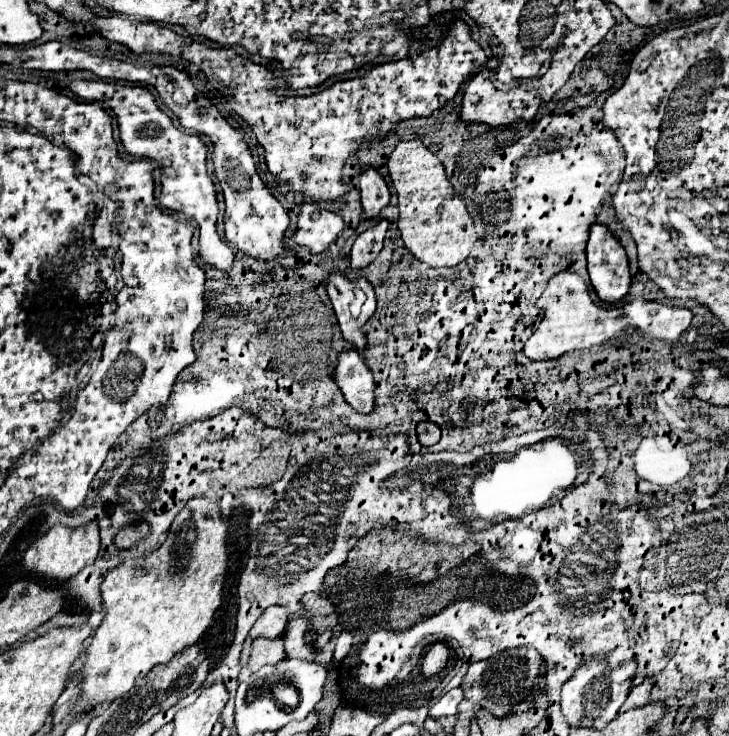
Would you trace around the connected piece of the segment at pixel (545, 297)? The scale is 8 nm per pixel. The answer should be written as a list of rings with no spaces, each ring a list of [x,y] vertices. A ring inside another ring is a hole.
[[[560,272],[554,278],[550,278],[536,306],[544,308],[544,318],[538,330],[528,338],[524,346],[524,354],[530,360],[554,360],[566,352],[602,344],[626,332],[630,326],[634,326],[648,340],[672,342],[690,326],[690,320],[692,320],[692,312],[684,306],[668,306],[668,304],[658,304],[658,302],[650,302],[642,298],[614,304],[612,308],[596,304],[590,298],[584,278],[574,272]]]

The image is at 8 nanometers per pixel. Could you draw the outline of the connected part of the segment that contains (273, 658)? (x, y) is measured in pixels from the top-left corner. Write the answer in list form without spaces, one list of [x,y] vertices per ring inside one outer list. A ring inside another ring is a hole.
[[[256,638],[252,642],[252,652],[250,652],[250,662],[248,668],[252,672],[258,672],[266,664],[278,664],[280,660],[286,658],[284,652],[284,638]]]

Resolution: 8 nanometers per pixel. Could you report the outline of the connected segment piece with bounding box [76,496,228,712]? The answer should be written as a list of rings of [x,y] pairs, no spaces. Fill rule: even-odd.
[[[196,496],[196,498],[190,498],[188,504],[182,508],[182,512],[174,518],[172,522],[172,528],[170,528],[170,534],[166,538],[166,542],[154,550],[152,554],[148,556],[140,556],[140,558],[130,558],[130,560],[124,560],[120,566],[116,566],[114,570],[108,572],[104,584],[102,584],[102,600],[104,600],[104,610],[106,610],[106,616],[102,620],[102,624],[96,628],[96,634],[92,636],[90,640],[90,646],[86,648],[84,652],[84,662],[80,662],[78,666],[78,672],[84,674],[84,682],[82,682],[82,692],[80,692],[80,702],[76,704],[82,712],[106,702],[106,700],[116,700],[120,696],[124,696],[136,682],[136,678],[144,678],[156,664],[162,664],[162,662],[170,662],[170,658],[178,652],[182,652],[184,648],[196,644],[200,640],[200,636],[206,632],[206,628],[212,624],[212,618],[216,614],[216,610],[220,608],[222,604],[222,588],[224,588],[224,580],[226,580],[226,570],[228,570],[228,546],[226,546],[226,536],[228,536],[228,520],[222,516],[218,504],[214,500],[210,500],[208,496]]]

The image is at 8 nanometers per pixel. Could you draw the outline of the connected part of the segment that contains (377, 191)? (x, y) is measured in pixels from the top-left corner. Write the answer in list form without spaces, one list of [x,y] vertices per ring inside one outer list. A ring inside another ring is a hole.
[[[370,166],[360,172],[358,188],[360,188],[360,198],[362,198],[362,208],[368,218],[374,218],[376,214],[380,214],[382,208],[388,206],[390,192],[384,178],[378,174],[376,168]]]

